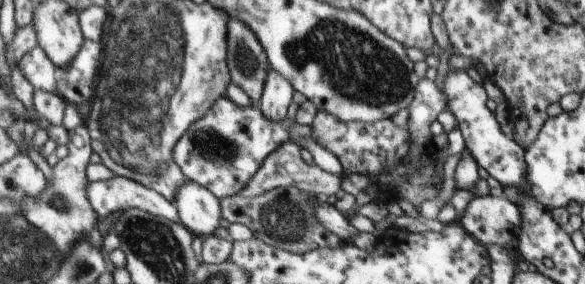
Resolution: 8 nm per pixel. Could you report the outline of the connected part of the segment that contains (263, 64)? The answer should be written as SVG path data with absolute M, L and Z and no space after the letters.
M231 18L227 23L227 42L226 64L231 81L240 86L254 103L259 102L271 68L265 49L255 33L237 18Z

